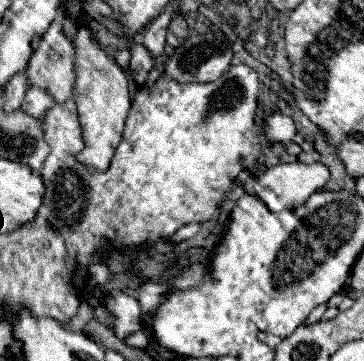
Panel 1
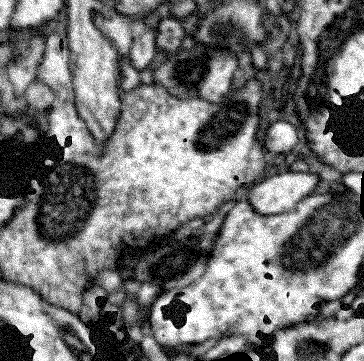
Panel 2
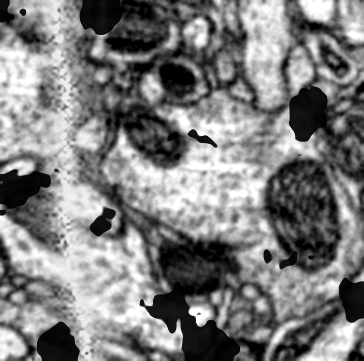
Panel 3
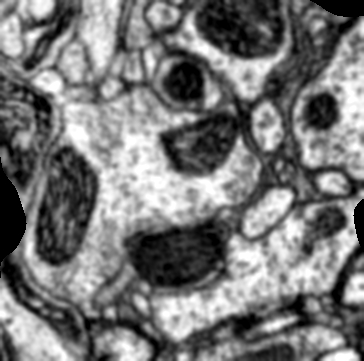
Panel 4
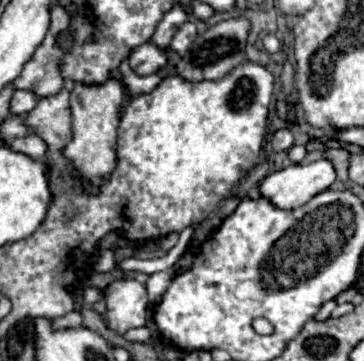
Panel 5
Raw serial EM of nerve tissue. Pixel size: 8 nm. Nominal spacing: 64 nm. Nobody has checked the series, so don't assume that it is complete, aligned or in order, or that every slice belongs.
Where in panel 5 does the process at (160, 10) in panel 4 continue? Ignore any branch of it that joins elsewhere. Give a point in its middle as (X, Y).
(186, 35)

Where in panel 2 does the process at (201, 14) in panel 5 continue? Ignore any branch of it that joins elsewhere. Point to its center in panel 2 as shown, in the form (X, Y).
(184, 8)

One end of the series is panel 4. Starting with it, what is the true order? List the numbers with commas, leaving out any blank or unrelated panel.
4, 3, 2, 1, 5

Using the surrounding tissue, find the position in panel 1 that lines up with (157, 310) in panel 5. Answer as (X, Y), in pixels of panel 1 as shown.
(156, 322)

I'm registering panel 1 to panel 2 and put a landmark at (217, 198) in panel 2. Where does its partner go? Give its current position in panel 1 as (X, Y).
(218, 193)

